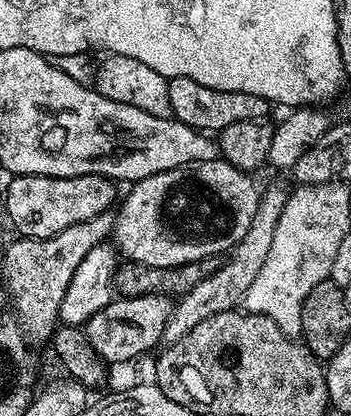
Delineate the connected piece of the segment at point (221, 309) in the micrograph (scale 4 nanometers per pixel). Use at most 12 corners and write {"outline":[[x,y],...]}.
{"outline":[[288,188],[260,194],[249,233],[189,293],[163,330],[177,342],[205,317],[236,310],[257,277]]}

